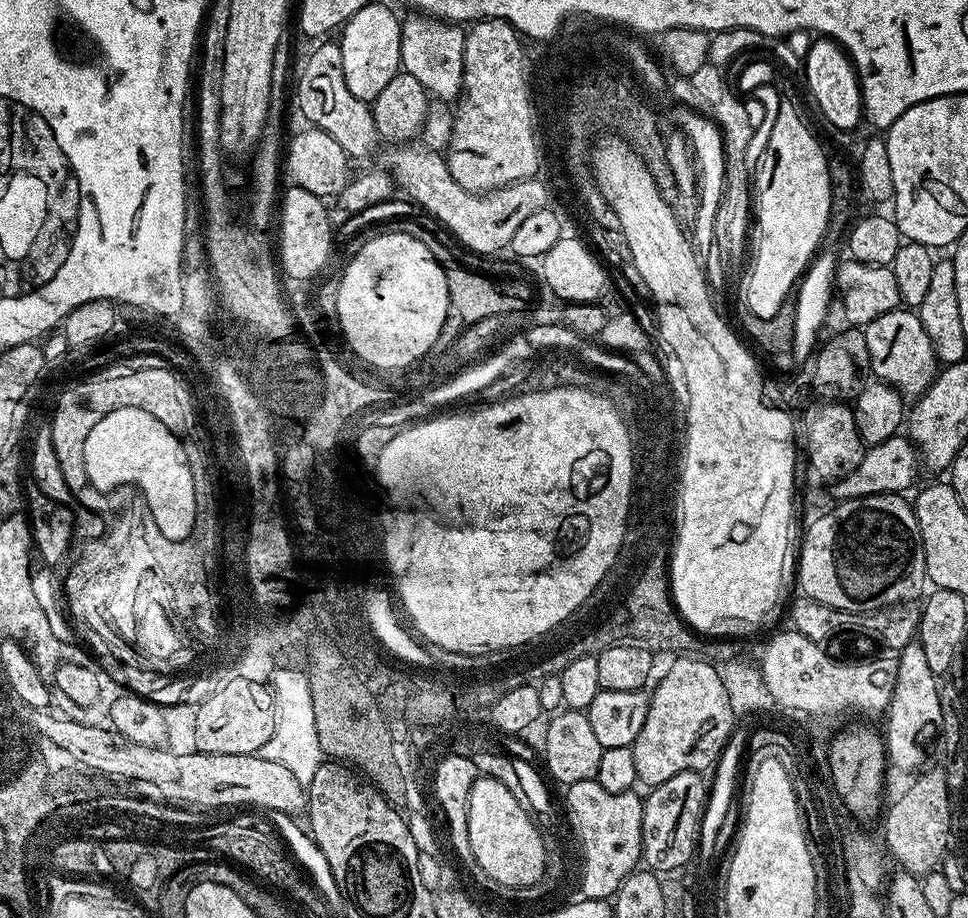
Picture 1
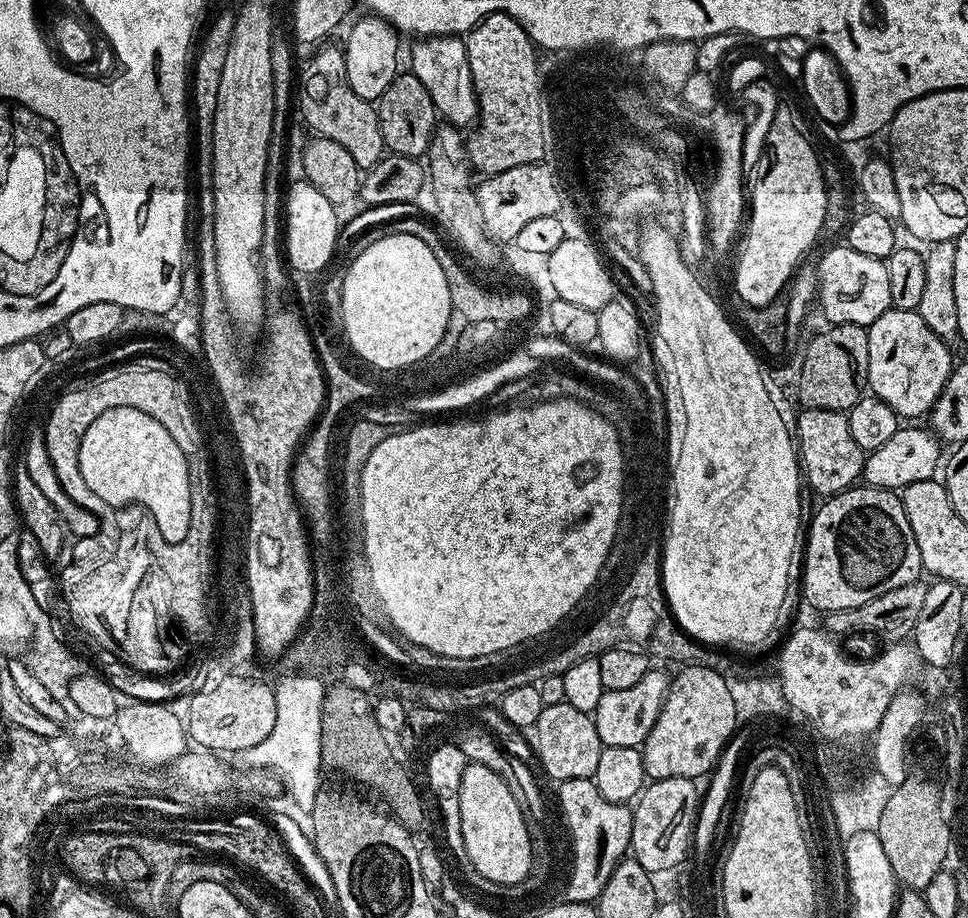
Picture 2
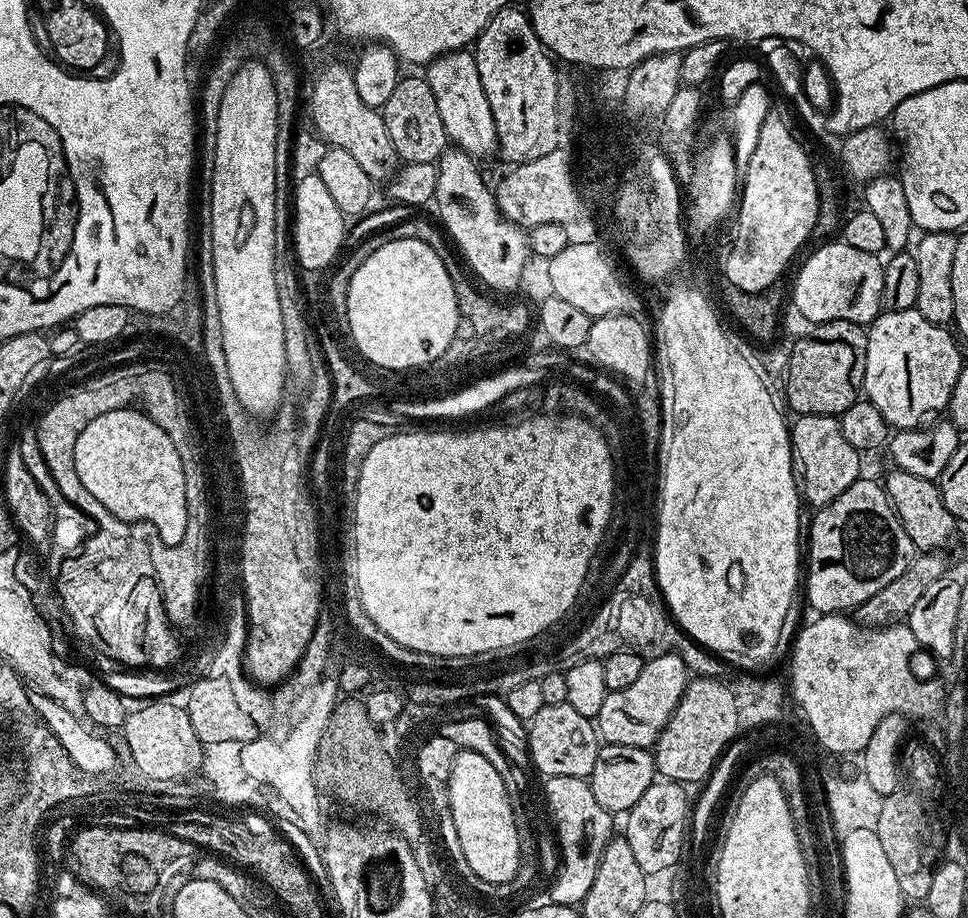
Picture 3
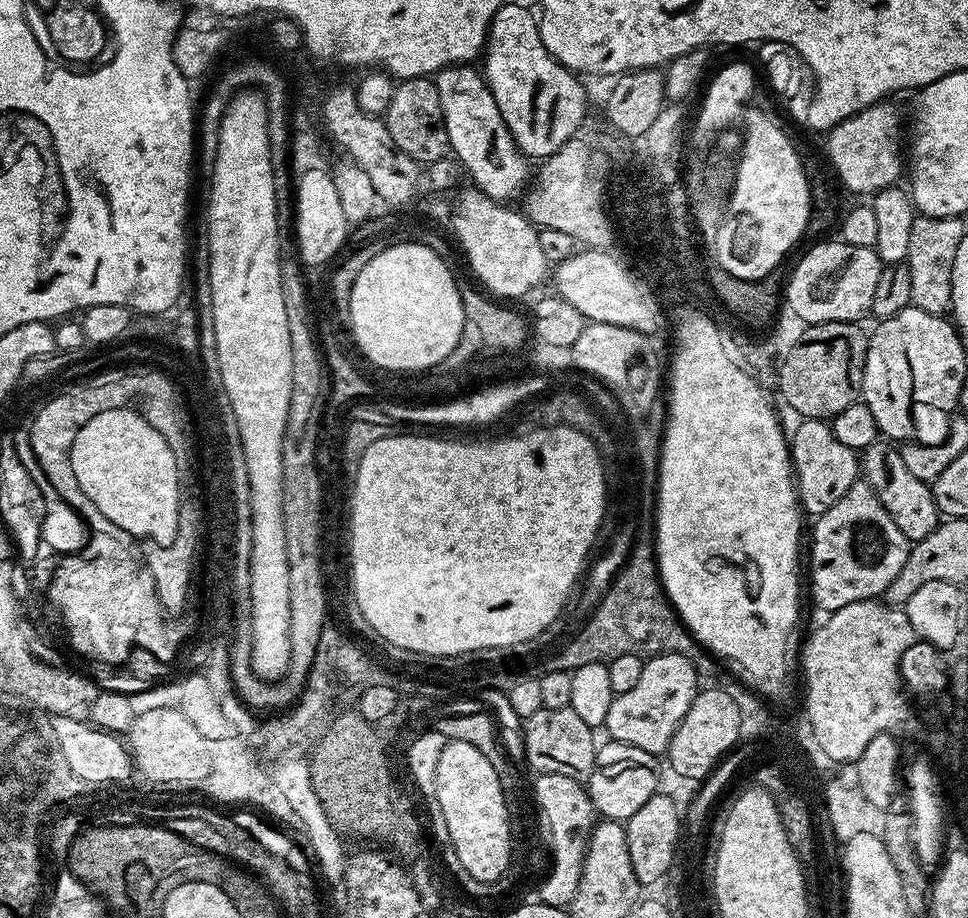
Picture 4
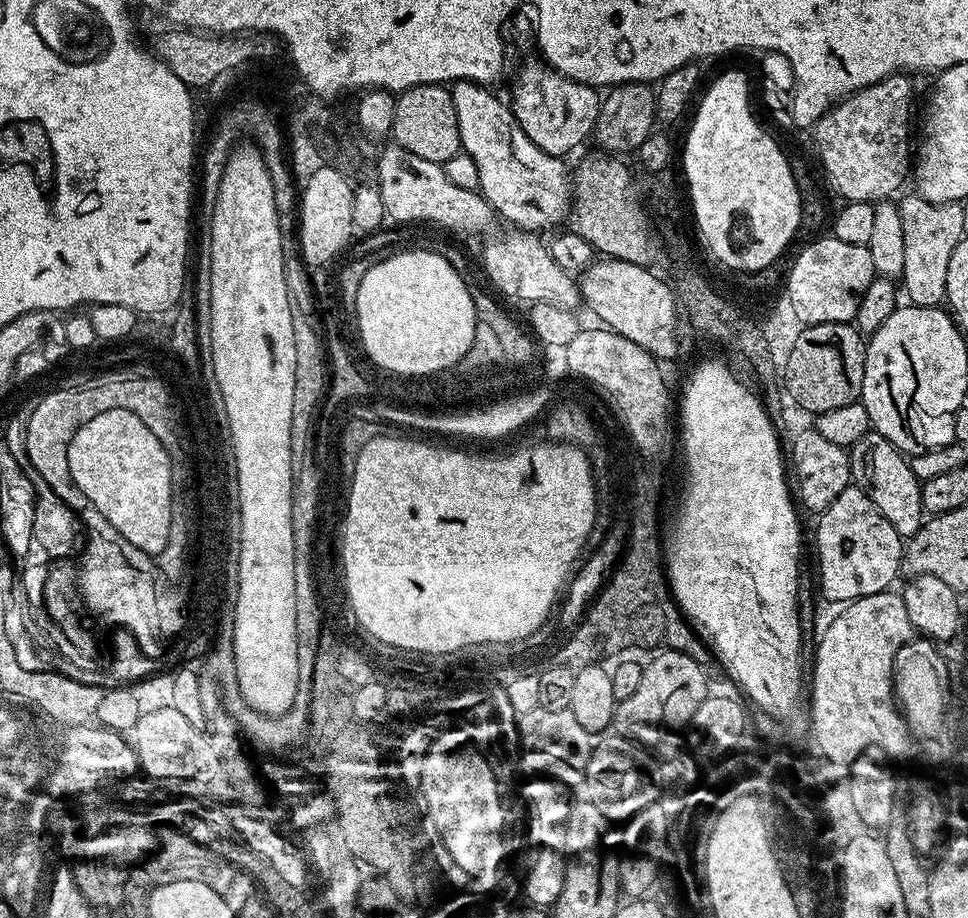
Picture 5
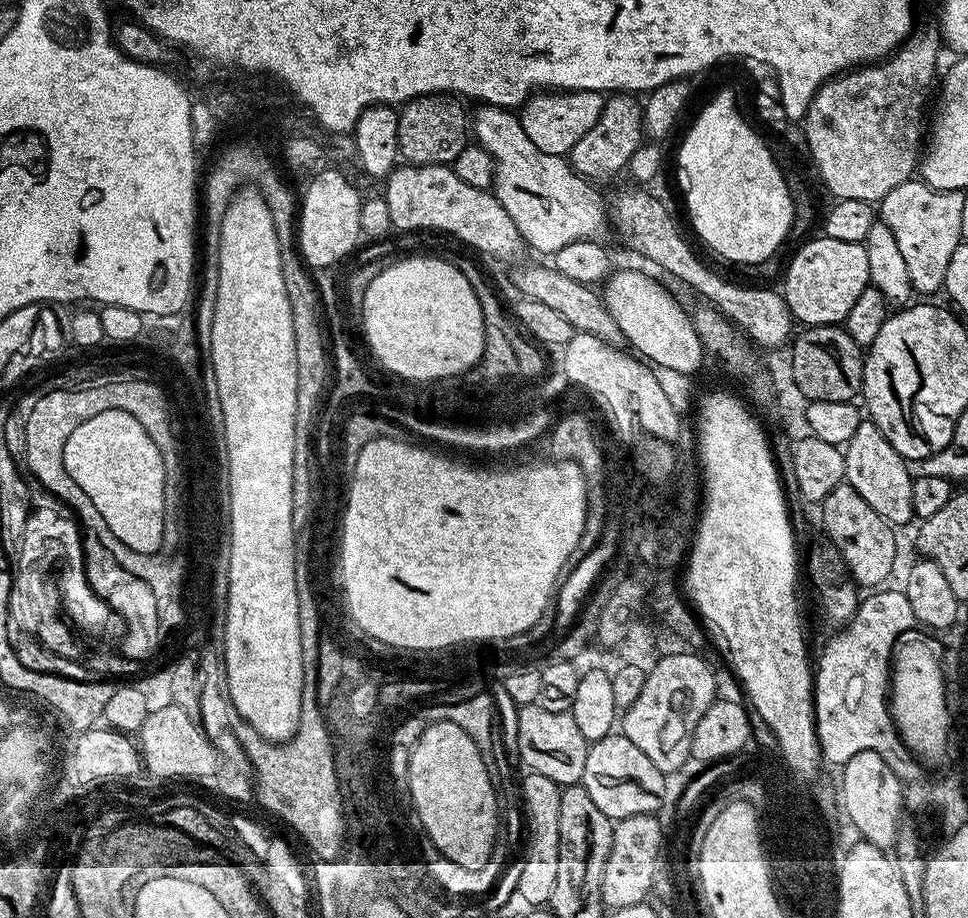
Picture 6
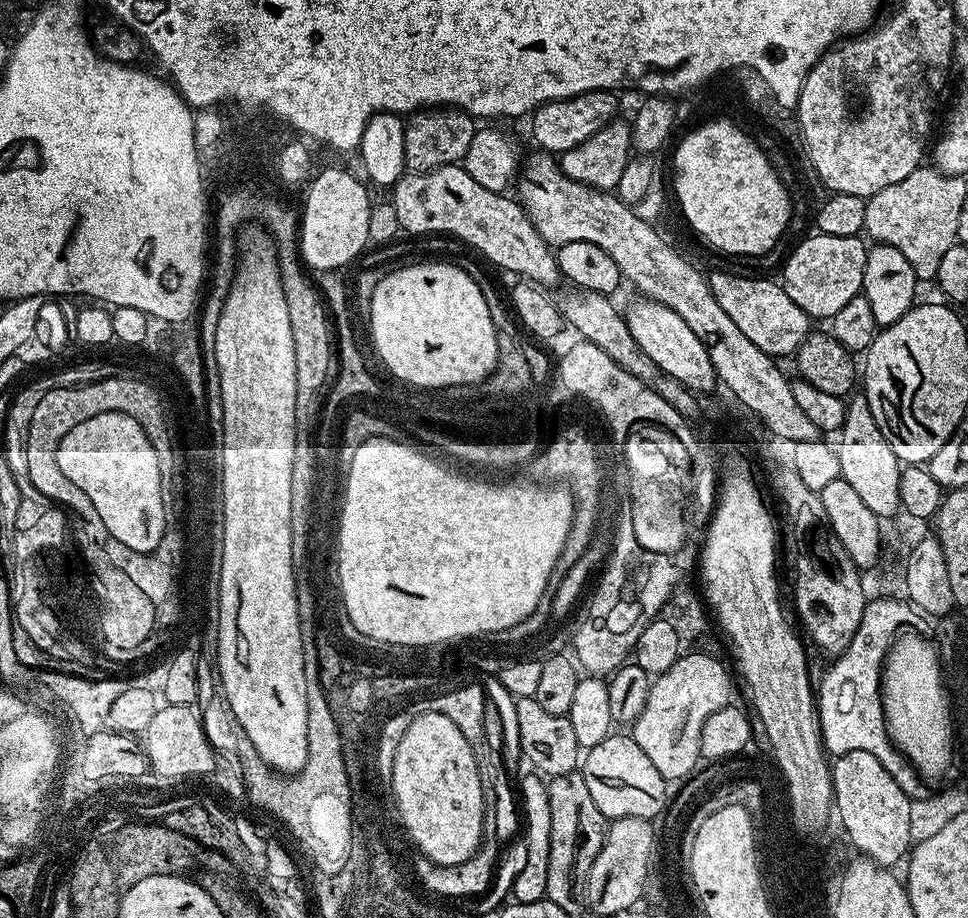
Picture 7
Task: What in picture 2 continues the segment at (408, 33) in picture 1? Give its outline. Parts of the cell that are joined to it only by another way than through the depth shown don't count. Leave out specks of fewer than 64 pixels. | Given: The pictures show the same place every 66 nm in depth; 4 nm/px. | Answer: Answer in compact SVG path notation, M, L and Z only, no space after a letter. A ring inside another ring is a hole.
M429 36L415 42L410 72L418 78L418 82L422 82L422 86L426 86L426 90L430 90L437 113L447 123L455 124L461 130L467 129L467 124L475 125L478 120L478 101L472 85L467 43L460 36Z

